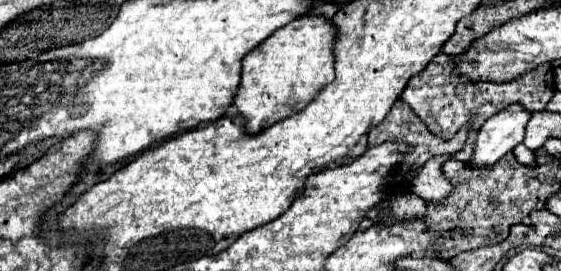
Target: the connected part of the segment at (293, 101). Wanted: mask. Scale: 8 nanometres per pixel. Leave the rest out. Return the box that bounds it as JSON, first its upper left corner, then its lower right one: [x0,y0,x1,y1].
[234,16,336,134]

